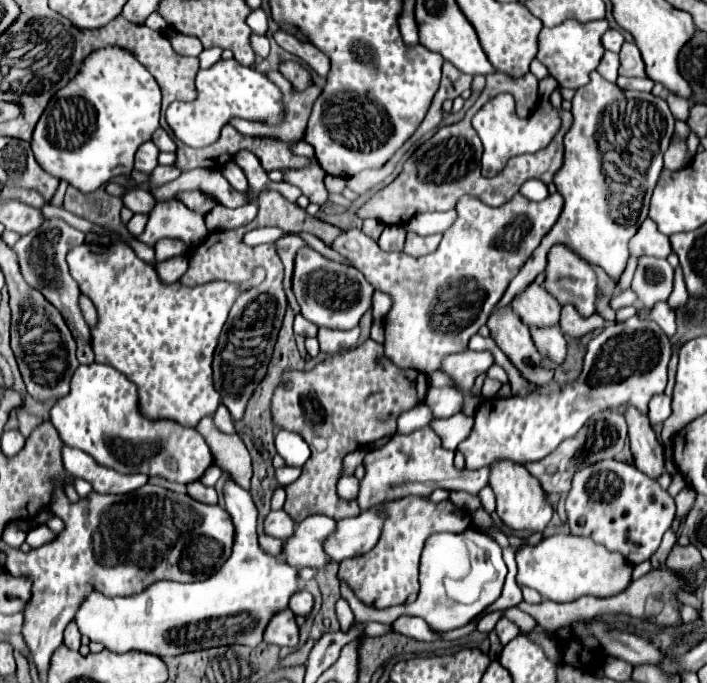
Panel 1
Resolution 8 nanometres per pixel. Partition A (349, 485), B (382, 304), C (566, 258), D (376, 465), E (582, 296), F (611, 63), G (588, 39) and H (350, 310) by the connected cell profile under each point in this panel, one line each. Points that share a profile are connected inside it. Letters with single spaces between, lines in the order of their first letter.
A
B
C E
D
F
G
H

